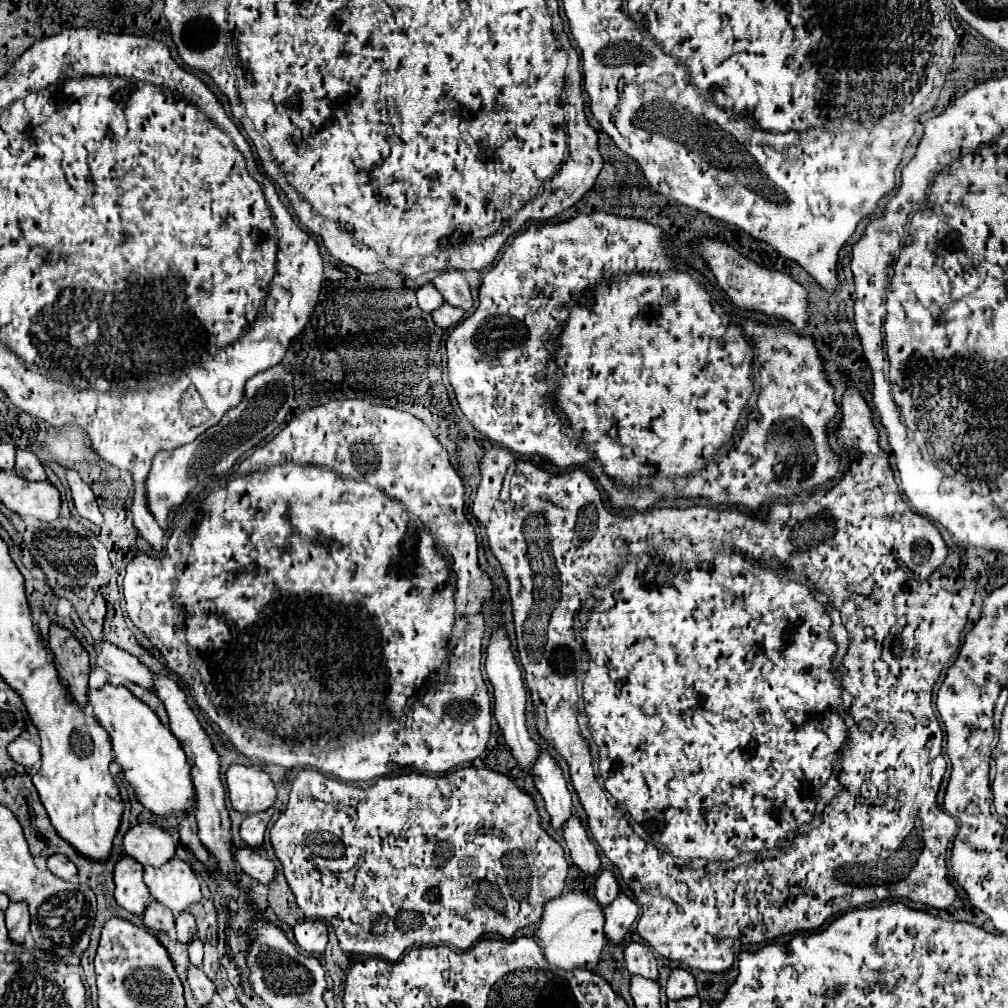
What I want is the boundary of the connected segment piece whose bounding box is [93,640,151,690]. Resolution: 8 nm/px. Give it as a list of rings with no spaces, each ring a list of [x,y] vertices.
[[[93,640],[93,648],[97,652],[95,662],[103,670],[107,670],[111,684],[117,686],[131,681],[151,690],[151,672],[147,672],[147,666],[143,666],[135,656],[105,640]]]

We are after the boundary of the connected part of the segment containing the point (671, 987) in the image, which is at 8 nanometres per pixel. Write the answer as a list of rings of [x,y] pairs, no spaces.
[[[675,968],[671,972],[671,978],[667,982],[667,998],[669,1000],[683,1000],[689,996],[697,996],[697,986],[695,978],[681,968]]]

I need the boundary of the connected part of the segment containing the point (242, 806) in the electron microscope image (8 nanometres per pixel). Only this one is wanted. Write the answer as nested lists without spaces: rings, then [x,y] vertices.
[[[231,764],[225,774],[231,806],[237,812],[255,814],[275,802],[275,786],[267,772],[241,764]]]

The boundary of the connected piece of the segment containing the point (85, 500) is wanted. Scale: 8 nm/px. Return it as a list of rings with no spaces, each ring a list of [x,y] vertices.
[[[67,470],[67,482],[69,482],[71,496],[73,496],[73,502],[75,502],[75,510],[79,512],[79,516],[83,516],[85,520],[101,526],[103,524],[103,514],[99,512],[99,506],[97,506],[97,500],[93,496],[91,488],[73,470]]]

